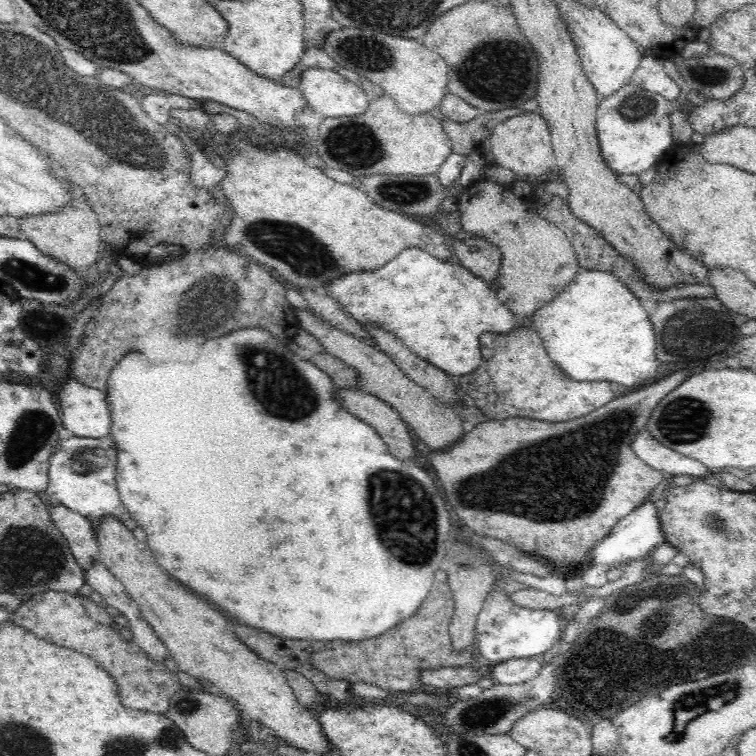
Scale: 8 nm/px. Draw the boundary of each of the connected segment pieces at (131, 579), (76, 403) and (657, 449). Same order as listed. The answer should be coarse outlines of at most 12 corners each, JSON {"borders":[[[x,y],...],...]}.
{"borders":[[[112,515],[99,559],[168,647],[288,746],[327,753],[284,671],[260,658]],[[68,376],[60,385],[62,424],[74,436],[111,433],[106,392]],[[644,429],[632,450],[671,476],[706,476],[698,460],[664,448]]]}

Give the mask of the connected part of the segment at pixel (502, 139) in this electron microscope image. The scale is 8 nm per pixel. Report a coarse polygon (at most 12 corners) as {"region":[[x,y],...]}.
{"region":[[539,112],[500,122],[490,149],[517,175],[556,174]]}

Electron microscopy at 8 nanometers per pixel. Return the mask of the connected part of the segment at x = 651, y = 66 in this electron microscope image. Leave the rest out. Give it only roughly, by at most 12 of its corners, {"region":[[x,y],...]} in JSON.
{"region":[[646,54],[634,85],[676,102],[681,94],[662,58]]}

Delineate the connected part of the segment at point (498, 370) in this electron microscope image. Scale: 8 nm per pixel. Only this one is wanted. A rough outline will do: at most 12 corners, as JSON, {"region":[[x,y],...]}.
{"region":[[532,326],[480,336],[460,387],[489,420],[568,422],[614,398],[564,376]]}

